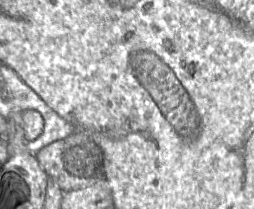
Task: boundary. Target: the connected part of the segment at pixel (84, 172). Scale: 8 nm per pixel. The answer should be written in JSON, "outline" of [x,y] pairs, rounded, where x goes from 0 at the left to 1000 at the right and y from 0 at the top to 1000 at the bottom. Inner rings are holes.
{"outline":[[[287,632],[283,646],[169,703],[134,751],[157,818],[248,923],[354,890],[409,856],[402,718],[323,632]]]}

